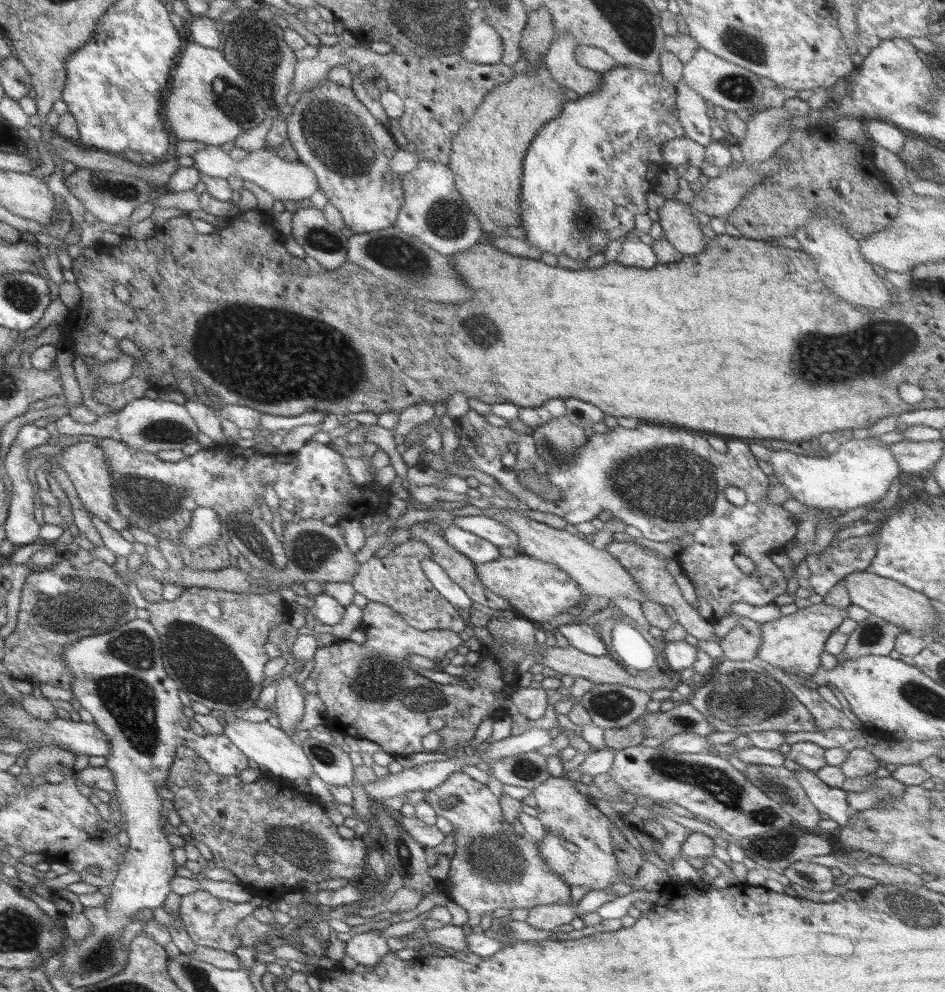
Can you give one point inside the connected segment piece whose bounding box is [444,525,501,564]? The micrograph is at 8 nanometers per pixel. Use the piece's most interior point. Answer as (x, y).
(478, 550)

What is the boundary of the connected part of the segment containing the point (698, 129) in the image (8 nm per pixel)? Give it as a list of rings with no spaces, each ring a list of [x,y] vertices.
[[[682,80],[675,87],[677,88],[677,115],[680,126],[684,130],[684,137],[706,148],[713,142],[711,129],[716,123],[706,111],[707,100]]]

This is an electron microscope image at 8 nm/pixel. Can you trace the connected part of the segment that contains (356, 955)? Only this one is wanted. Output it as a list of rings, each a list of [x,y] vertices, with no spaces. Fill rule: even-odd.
[[[375,930],[352,934],[346,941],[345,954],[362,966],[376,966],[389,953],[387,938]]]

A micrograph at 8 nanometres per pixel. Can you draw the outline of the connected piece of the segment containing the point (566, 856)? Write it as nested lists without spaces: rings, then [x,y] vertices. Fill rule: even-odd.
[[[550,777],[532,790],[536,798],[538,818],[545,828],[544,838],[538,842],[539,855],[546,866],[552,869],[568,886],[584,886],[588,890],[604,890],[619,881],[619,862],[615,855],[613,843],[613,826],[615,823],[604,815],[599,805],[592,805],[586,795],[582,795],[575,787],[574,781],[568,777]]]

